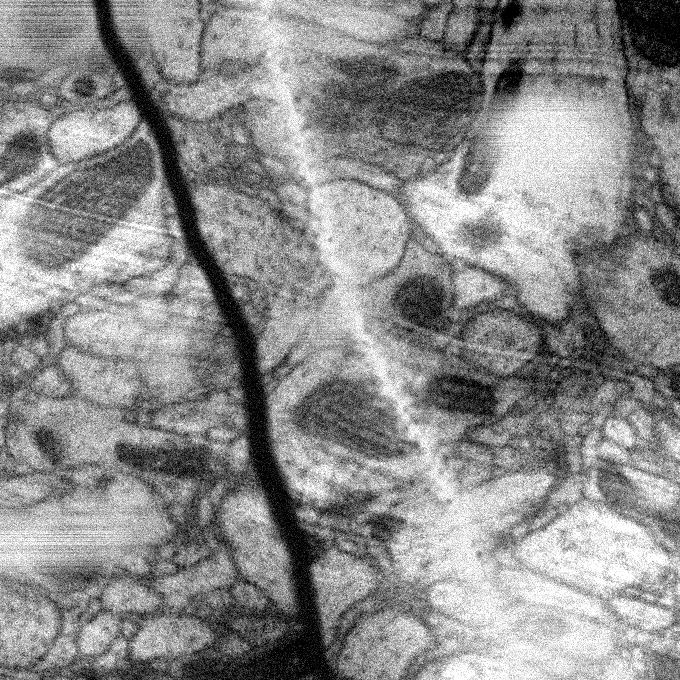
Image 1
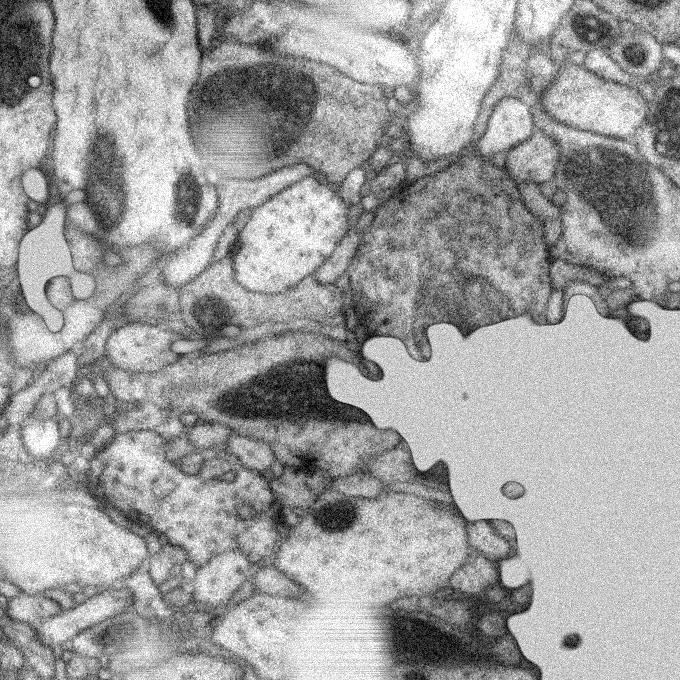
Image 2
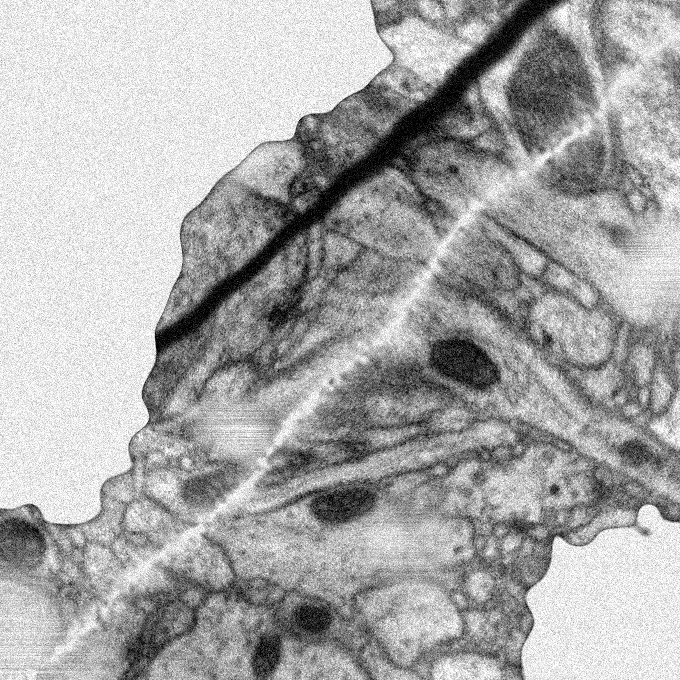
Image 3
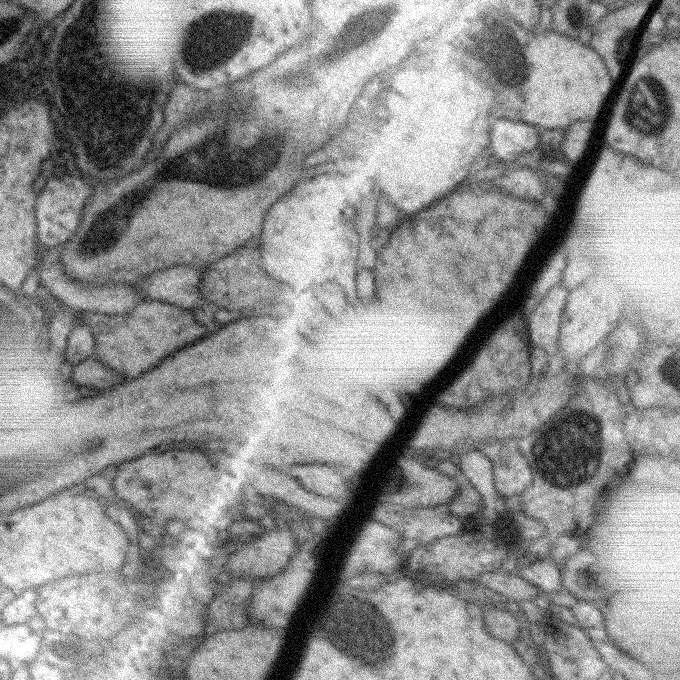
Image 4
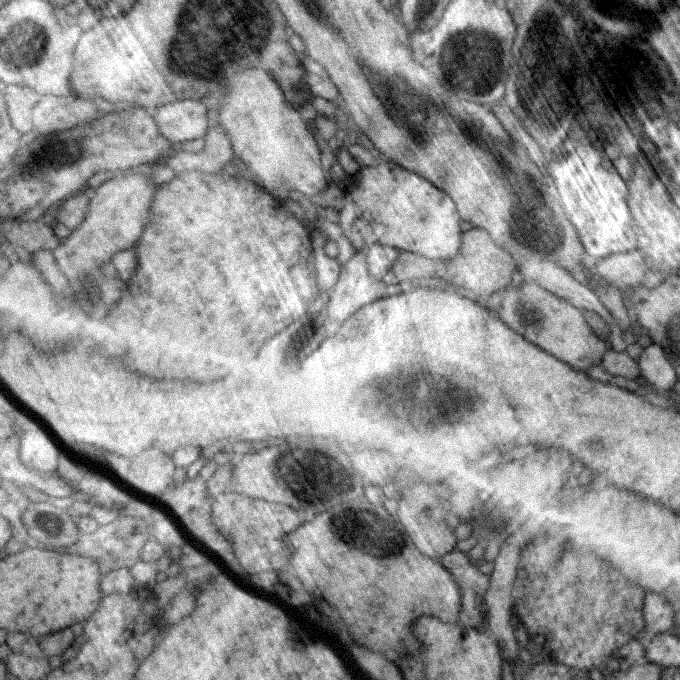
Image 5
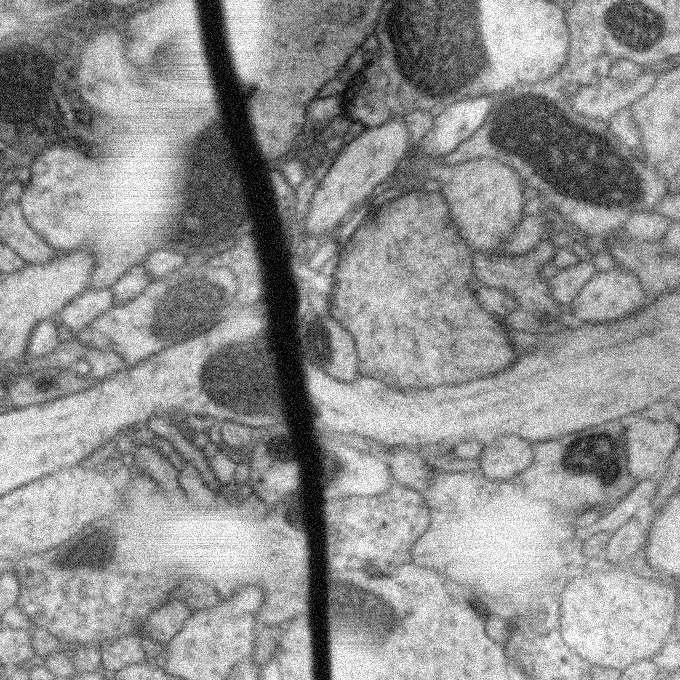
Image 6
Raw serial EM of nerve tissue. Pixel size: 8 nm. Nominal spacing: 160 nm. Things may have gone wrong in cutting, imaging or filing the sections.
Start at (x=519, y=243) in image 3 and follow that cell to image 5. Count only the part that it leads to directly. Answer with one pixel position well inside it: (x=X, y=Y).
(x=556, y=280)

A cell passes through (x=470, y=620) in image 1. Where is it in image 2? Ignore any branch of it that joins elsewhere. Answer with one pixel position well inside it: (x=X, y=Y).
(x=214, y=583)

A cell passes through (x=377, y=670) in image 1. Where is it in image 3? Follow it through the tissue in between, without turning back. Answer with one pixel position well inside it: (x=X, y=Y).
(x=407, y=618)

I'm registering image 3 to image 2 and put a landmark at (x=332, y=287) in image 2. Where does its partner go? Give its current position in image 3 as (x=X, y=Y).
(x=327, y=264)

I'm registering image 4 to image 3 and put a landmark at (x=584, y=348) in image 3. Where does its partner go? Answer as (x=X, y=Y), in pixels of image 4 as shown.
(x=141, y=354)

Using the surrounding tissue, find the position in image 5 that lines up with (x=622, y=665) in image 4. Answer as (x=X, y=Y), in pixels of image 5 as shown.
(x=79, y=635)

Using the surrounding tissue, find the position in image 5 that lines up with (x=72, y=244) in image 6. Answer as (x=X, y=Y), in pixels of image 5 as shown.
(x=615, y=250)

